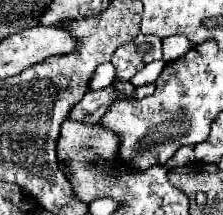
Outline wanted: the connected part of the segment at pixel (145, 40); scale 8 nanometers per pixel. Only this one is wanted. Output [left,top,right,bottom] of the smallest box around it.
[112,34,162,80]

